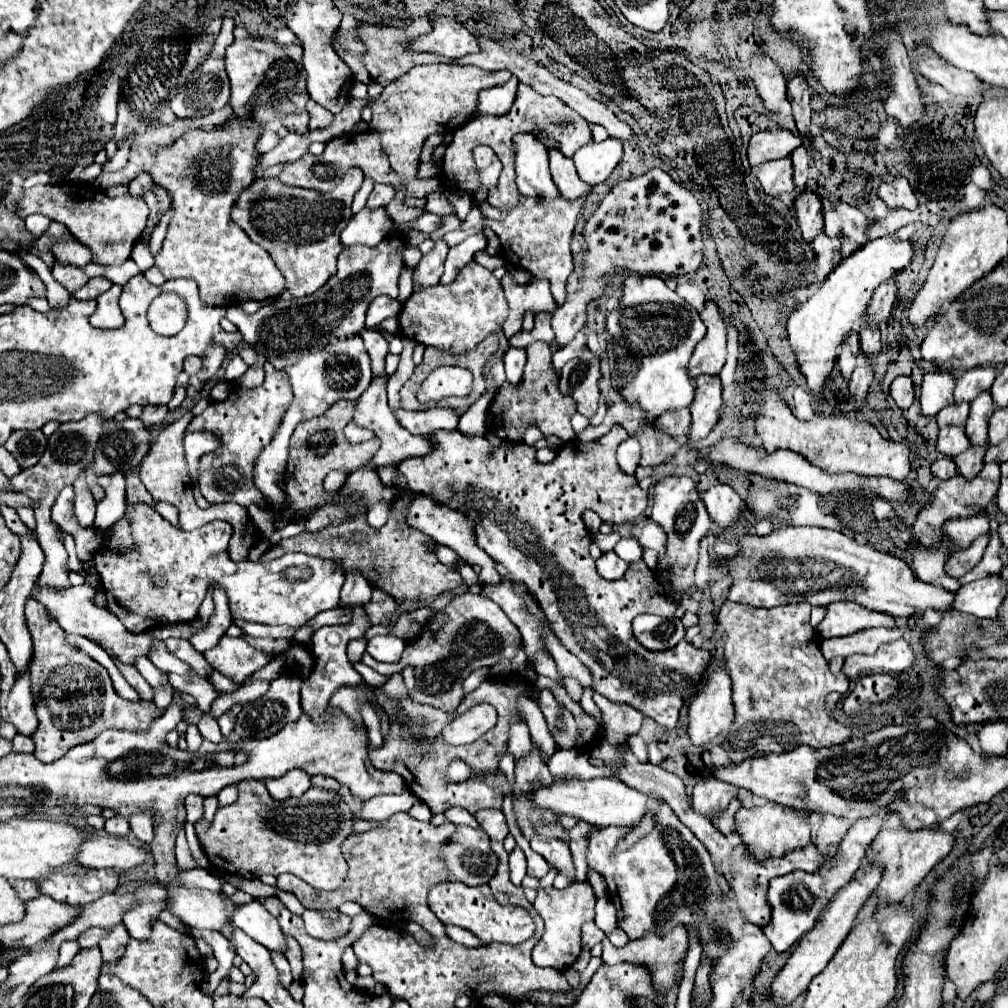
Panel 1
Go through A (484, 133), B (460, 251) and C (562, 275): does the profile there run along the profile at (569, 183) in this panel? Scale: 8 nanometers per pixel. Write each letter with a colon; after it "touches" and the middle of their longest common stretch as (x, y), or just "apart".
A: touches (560, 152)
B: apart
C: touches (569, 200)

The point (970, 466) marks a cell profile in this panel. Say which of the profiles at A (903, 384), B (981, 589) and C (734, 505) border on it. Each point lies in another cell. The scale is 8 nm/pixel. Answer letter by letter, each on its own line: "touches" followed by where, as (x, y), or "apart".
A: apart
B: apart
C: apart

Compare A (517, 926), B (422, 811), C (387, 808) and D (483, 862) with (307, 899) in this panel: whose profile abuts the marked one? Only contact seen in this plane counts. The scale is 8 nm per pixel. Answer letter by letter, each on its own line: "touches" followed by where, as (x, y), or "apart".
A: touches (427, 900)
B: touches (417, 819)
C: touches (391, 816)
D: touches (442, 854)

